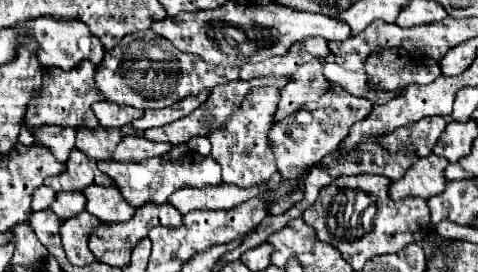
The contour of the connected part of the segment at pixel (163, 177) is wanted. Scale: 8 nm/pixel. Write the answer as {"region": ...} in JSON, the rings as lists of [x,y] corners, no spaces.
{"region":[[[188,153],[178,161],[164,161],[164,159],[146,159],[142,163],[134,161],[98,161],[98,169],[104,171],[114,185],[120,189],[122,197],[132,205],[132,207],[142,207],[146,203],[166,203],[166,199],[178,189],[178,187],[208,187],[208,185],[220,185],[220,167],[218,163],[208,155],[202,157],[200,153]]]}

